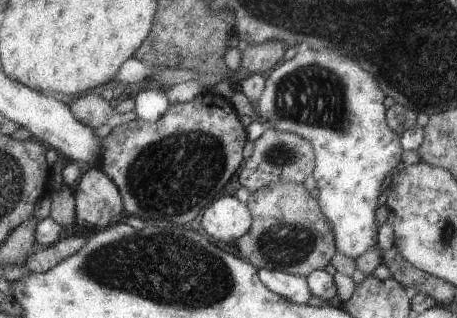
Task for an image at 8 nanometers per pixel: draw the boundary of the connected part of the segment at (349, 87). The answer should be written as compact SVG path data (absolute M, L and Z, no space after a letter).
M302 49L288 61L280 61L267 72L260 94L260 111L272 115L276 130L292 132L307 139L312 146L315 164L311 175L318 188L319 208L334 226L335 251L356 259L376 243L374 209L378 201L378 187L394 165L400 164L402 148L399 135L386 123L382 100L383 90L370 72L362 71L356 63L332 51Z

